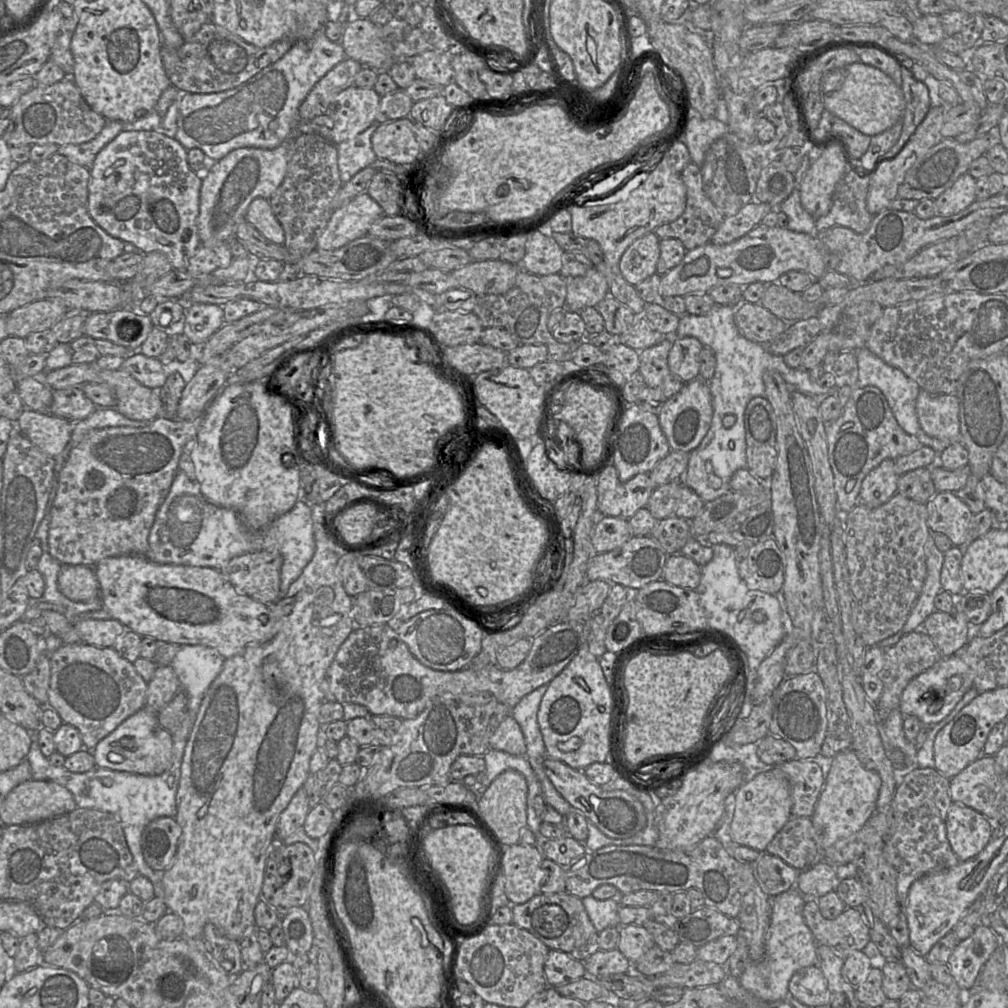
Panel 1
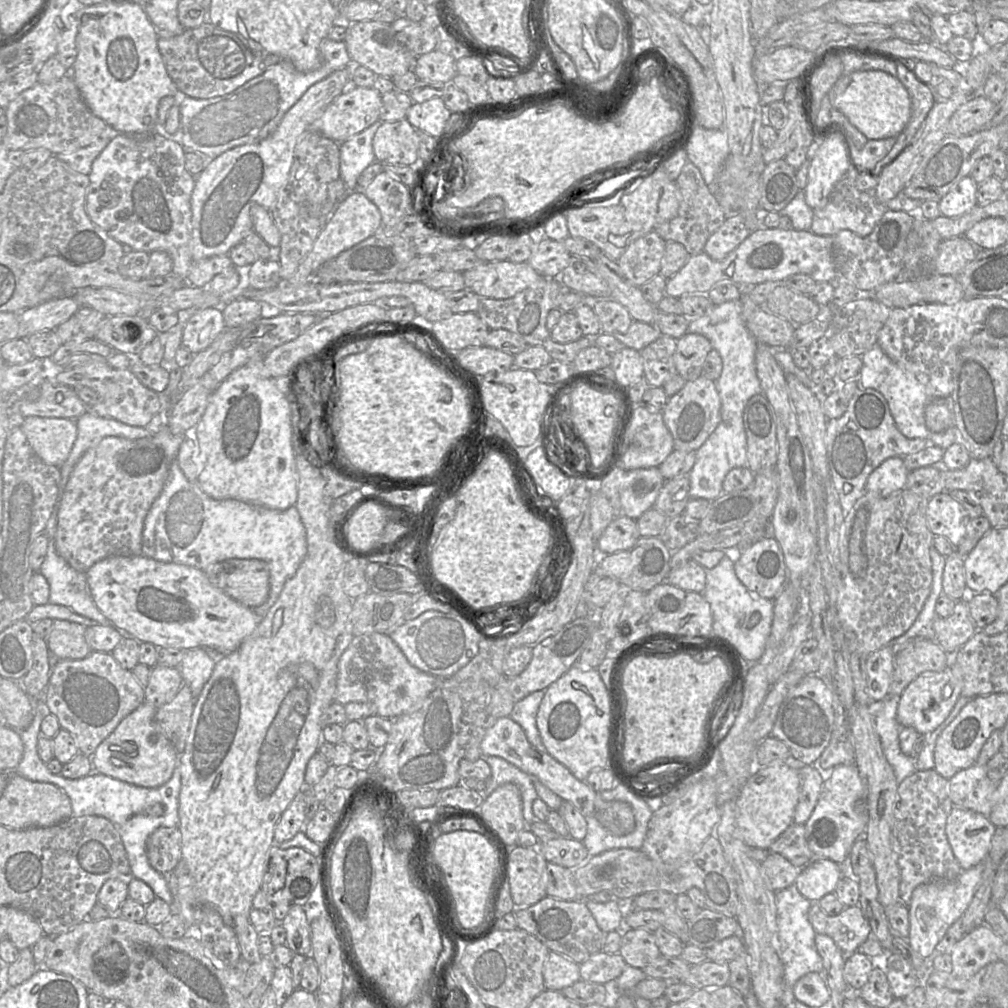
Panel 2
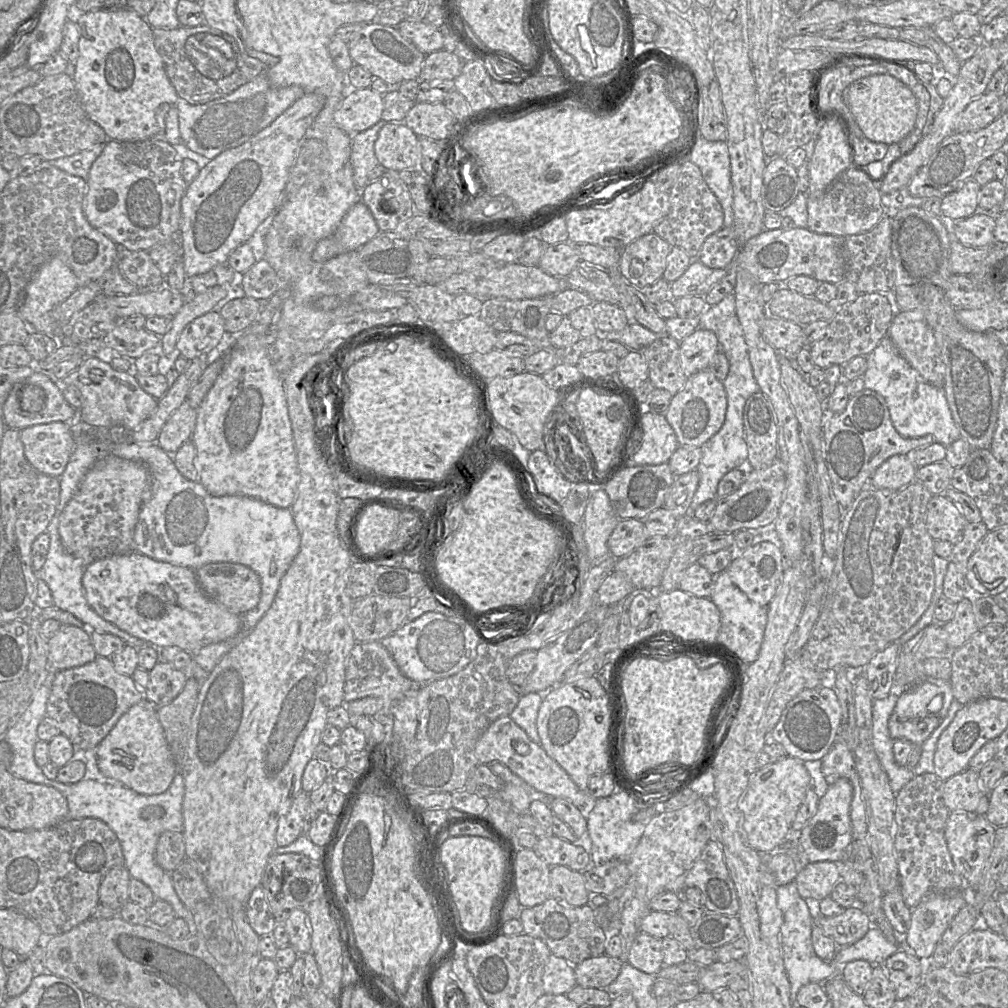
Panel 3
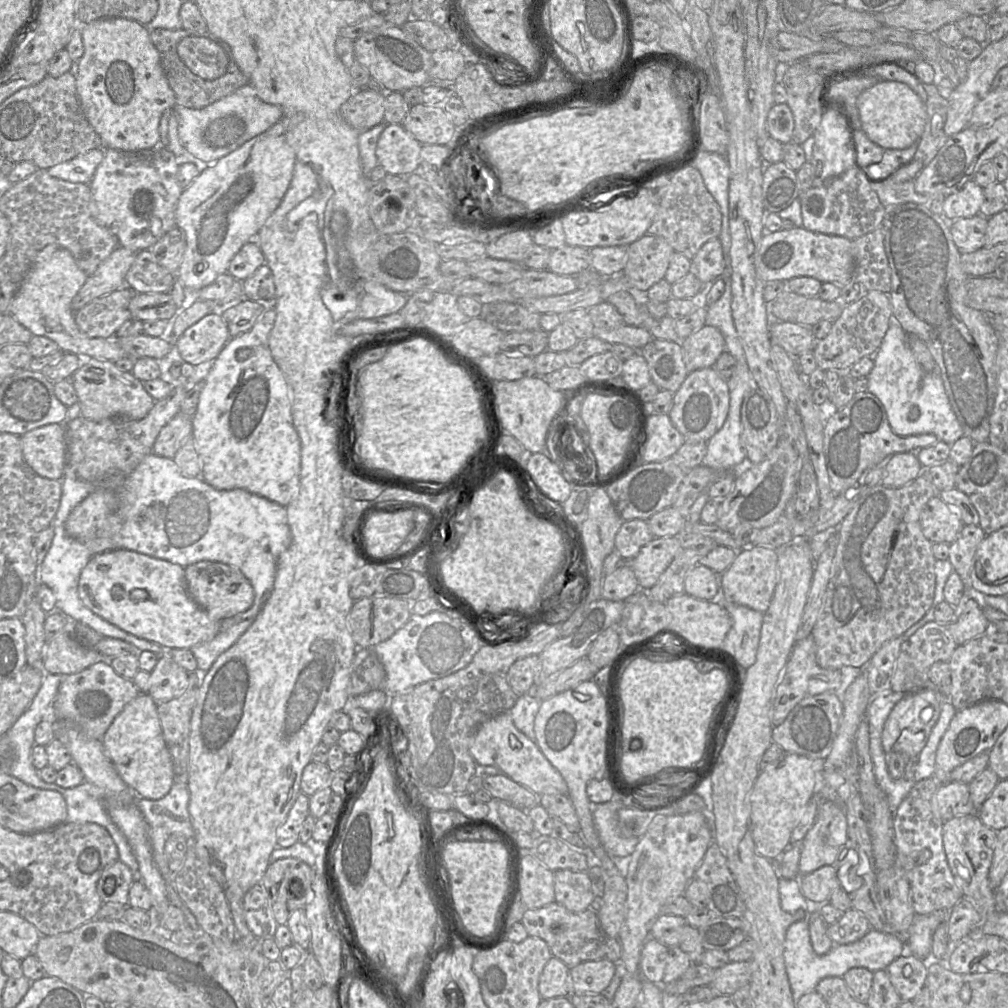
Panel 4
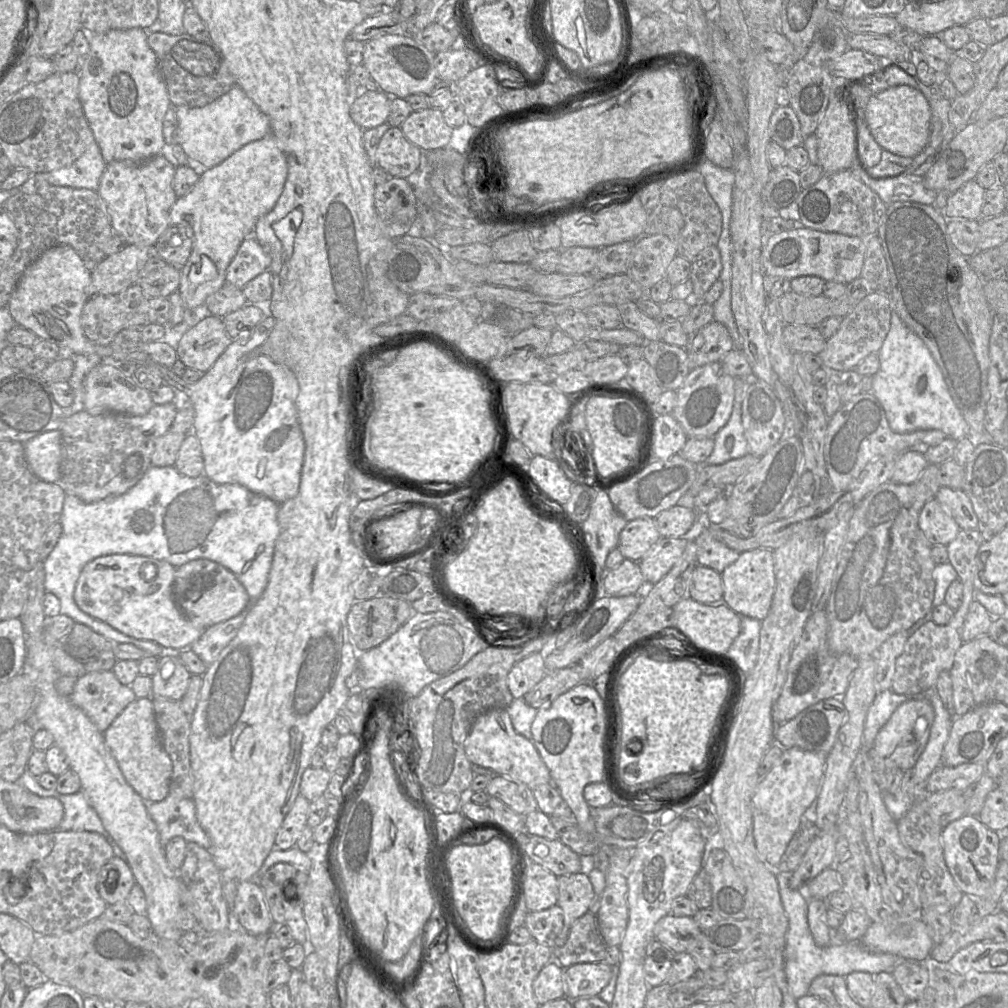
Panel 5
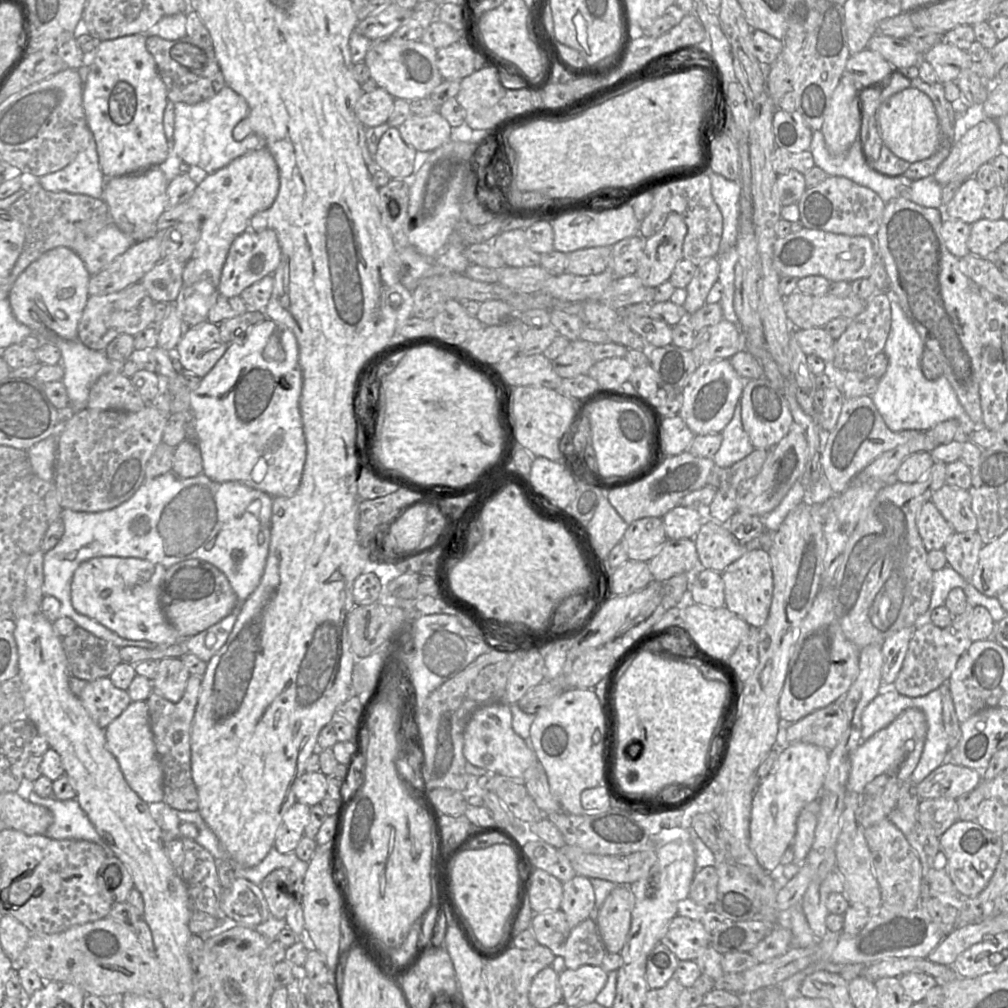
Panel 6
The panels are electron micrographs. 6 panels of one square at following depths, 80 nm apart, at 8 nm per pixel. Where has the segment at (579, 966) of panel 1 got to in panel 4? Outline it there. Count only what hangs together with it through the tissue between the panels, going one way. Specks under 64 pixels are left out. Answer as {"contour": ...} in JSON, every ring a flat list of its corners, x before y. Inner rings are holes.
{"contour":[[552,956,545,965,539,979,538,991,541,999,571,997,570,969,560,959]]}

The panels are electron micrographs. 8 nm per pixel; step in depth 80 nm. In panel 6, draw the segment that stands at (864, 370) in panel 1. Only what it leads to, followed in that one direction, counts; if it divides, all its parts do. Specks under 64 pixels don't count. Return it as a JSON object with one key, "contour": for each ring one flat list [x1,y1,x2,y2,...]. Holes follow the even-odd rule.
{"contour":[[892,298,890,308,891,328,883,350,888,366,879,379,876,392,871,395,887,427,893,432,927,431,941,422,956,419,959,422,958,435,970,436,979,426,969,418,945,376,932,381,925,378,921,369,924,343,896,299]]}

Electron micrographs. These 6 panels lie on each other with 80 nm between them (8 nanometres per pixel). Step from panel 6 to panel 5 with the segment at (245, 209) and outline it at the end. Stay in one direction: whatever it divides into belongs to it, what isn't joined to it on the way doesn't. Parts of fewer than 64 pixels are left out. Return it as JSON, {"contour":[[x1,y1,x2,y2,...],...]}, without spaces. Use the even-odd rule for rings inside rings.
{"contour":[[269,134,261,140,246,144,217,166,208,168,188,194,176,199,169,211,170,225,190,227,193,235,192,251,180,270,178,288,187,311,203,309,207,297,224,285,227,267,240,244,253,236,258,219,273,209,283,191,287,174,286,155,278,148,273,135]]}

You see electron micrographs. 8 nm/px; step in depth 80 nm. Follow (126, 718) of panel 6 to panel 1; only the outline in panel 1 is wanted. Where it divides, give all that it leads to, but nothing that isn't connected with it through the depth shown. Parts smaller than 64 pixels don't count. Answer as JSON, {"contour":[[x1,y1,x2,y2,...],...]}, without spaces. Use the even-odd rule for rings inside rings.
{"contour":[[144,706,100,740,92,751,95,767,147,776,164,773,171,766,173,739,159,724,156,714,157,712]]}

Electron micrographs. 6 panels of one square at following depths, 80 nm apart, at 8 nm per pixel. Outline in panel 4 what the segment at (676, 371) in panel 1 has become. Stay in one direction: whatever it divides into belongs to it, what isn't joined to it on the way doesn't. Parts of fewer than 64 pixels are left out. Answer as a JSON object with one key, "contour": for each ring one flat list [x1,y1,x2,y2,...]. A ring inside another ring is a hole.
{"contour":[[703,325,681,340,683,359,688,372,712,367,726,350,722,333,713,326]]}

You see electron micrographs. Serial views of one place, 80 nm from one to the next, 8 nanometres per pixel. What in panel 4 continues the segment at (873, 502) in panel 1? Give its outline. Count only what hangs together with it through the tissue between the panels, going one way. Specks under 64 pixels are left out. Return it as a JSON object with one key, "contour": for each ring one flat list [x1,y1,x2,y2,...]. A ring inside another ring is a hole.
{"contour":[[916,452,897,453,885,462,881,485,900,488,915,480,923,470]]}

